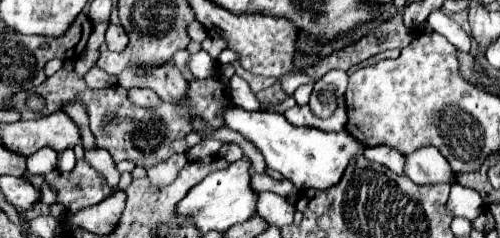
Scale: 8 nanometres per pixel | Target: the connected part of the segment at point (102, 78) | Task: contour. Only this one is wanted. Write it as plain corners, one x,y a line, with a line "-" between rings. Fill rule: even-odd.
93,64
93,68
85,74
83,80
89,88
105,88
105,86
117,84
117,78
115,76
105,76
105,72
101,72
101,68
97,64

